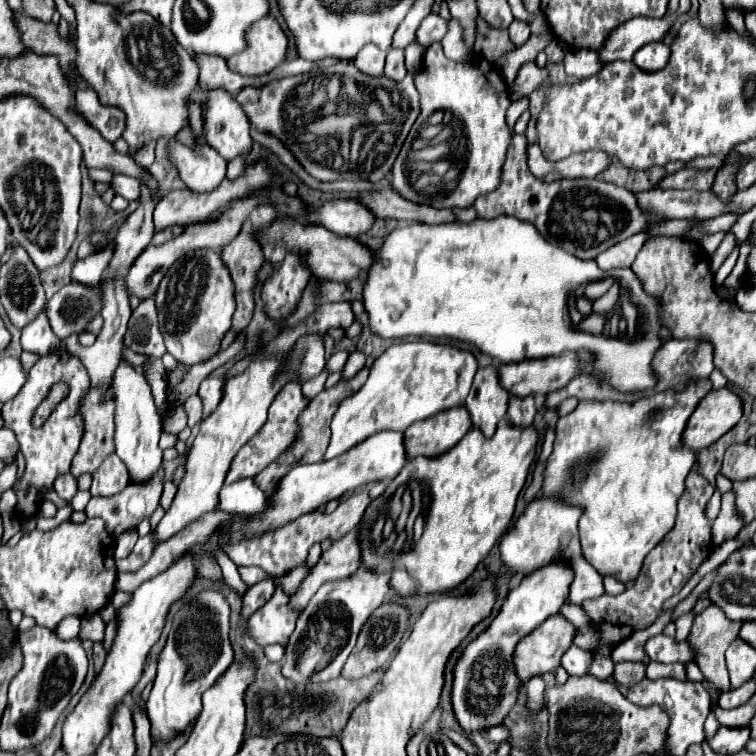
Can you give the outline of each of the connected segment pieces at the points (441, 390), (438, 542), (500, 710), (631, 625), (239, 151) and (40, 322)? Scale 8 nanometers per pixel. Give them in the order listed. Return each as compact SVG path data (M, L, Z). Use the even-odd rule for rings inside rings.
M404 342L390 346L372 364L366 384L338 406L324 460L344 454L348 448L380 430L404 432L412 422L426 420L442 410L464 404L476 370L478 362L474 354L452 346L430 342Z
M506 418L490 440L472 428L452 450L434 458L408 460L386 492L370 502L360 522L366 568L392 574L392 588L400 596L456 588L508 530L518 494L536 456L536 444L534 426L516 428Z
M548 564L548 568L530 572L514 590L510 590L490 628L466 648L456 664L452 688L454 714L466 734L498 726L506 718L516 702L516 692L522 686L514 674L512 652L524 636L538 628L546 618L560 612L562 604L568 600L568 584L572 584L572 568L568 568L568 564Z
M694 468L690 472L690 476L686 478L686 490L678 500L678 516L676 516L674 528L646 556L642 570L638 574L638 578L634 580L634 584L618 596L600 596L594 600L584 600L580 604L582 610L588 614L588 620L596 626L596 632L598 632L598 644L592 650L594 660L588 668L588 674L592 674L594 678L600 678L600 680L610 678L610 674L614 670L614 662L610 660L612 648L616 648L616 644L620 640L628 638L632 632L636 632L640 628L648 628L658 618L662 604L670 596L680 592L680 588L686 584L686 580L696 572L696 568L702 564L702 560L710 554L712 542L710 542L710 522L706 518L706 504L708 504L712 492L714 492L714 486L710 486ZM676 572L682 574L682 582L678 586L674 586L670 582Z
M226 90L210 92L204 128L206 142L224 156L226 162L246 156L252 150L248 116Z
M46 306L28 326L22 328L22 348L38 352L42 356L60 348L60 340L52 334L52 328L48 324Z

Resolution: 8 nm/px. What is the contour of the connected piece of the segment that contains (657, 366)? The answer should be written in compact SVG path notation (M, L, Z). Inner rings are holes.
M670 338L668 342L662 344L660 352L656 352L656 360L652 362L654 370L658 372L658 382L656 382L656 392L668 390L668 388L684 388L686 380L696 380L696 378L708 378L710 372L714 370L712 364L714 358L714 348L708 344L704 338Z

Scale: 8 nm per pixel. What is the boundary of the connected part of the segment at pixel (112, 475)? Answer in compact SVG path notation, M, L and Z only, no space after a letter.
M115 453L108 456L92 474L92 497L108 497L122 491L128 484L128 470Z

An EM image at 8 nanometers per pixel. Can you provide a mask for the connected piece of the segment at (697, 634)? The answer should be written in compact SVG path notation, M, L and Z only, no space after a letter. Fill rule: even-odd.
M708 606L704 612L700 612L696 618L694 618L694 624L692 624L692 630L690 630L690 636L688 636L688 642L690 642L690 648L696 652L694 654L694 662L696 666L700 668L700 672L714 684L718 686L720 690L730 690L730 680L728 680L728 670L726 670L726 660L724 660L724 652L726 648L730 646L732 640L738 638L738 632L742 628L742 622L732 622L724 616L724 612L720 612L716 606Z

